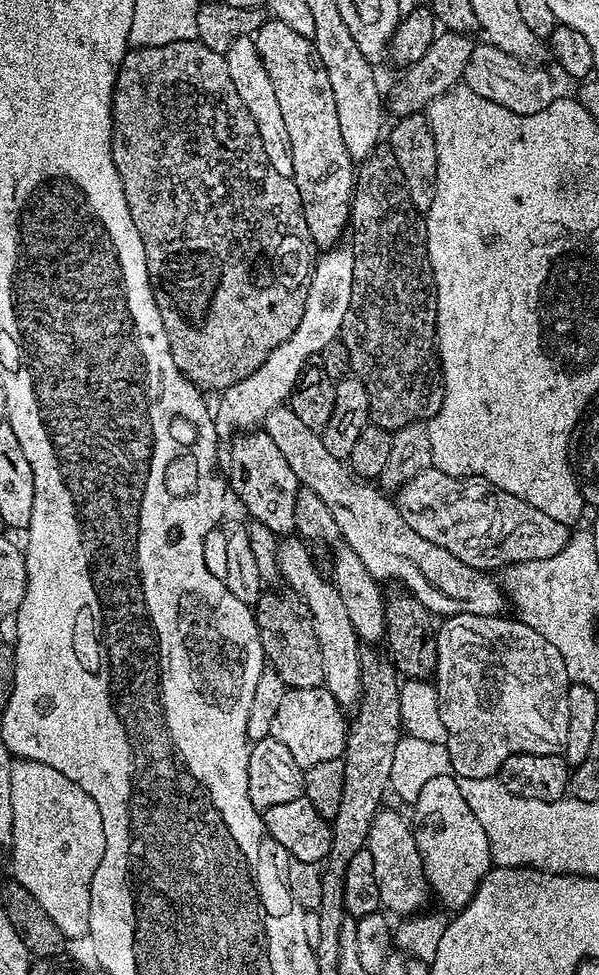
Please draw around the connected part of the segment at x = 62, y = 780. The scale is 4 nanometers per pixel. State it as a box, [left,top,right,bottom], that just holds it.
[9,759,104,942]

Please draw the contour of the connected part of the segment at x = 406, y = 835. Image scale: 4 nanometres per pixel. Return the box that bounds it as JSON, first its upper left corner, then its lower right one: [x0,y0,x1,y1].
[367,806,430,914]

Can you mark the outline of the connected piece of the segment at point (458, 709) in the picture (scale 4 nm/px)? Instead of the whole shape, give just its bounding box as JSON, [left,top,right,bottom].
[434,614,570,779]

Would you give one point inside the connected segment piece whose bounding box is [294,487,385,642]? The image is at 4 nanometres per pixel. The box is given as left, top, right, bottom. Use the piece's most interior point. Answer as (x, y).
(360, 593)

